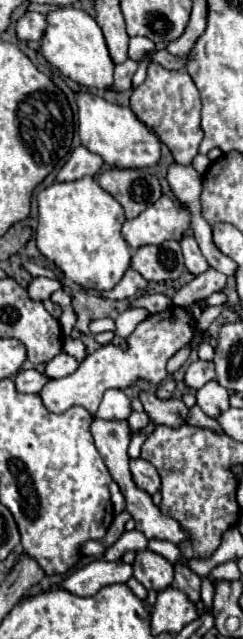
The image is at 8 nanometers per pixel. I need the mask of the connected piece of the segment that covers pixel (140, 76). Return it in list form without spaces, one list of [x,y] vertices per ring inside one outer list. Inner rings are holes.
[[[143,59],[138,64],[138,69],[132,78],[132,87],[138,88],[146,79],[147,68],[151,61],[149,59]]]

